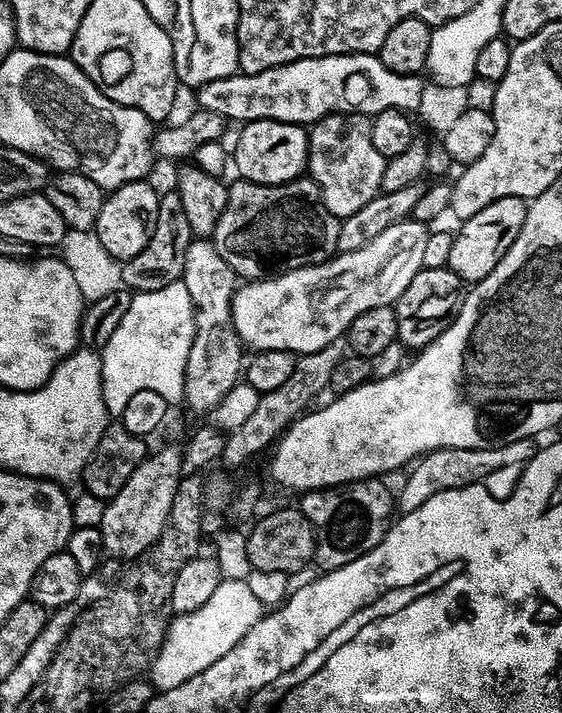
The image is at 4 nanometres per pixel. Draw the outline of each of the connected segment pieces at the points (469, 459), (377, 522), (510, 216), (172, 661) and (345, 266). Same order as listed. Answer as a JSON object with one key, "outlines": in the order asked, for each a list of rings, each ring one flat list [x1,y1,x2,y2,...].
{"outlines":[[[440,448,436,452,429,452,427,456,420,457,411,465,408,477,404,480,400,492,398,488,398,508,401,513,418,510,426,498,434,498,442,490,461,488,467,484,478,484,487,481,491,472,504,468,512,460,513,449,502,448]],[[380,478,370,480,352,480,348,484,339,484,333,488,314,488,310,492,303,493,299,497,298,507,304,513,304,517,312,523,312,529,316,531,316,555,315,563,324,572,333,572,335,568,346,566,357,560,362,554,374,550,390,525,393,523,392,508,394,512,394,492,384,485]],[[521,196,498,198,494,202,490,202,490,206,478,210,478,214,474,214,469,220,463,221,459,225,460,233,457,231,453,235,447,267,457,272,466,282,486,278,486,274,490,274,490,270,494,270,494,266,498,266,502,254,506,254,506,250,510,250,514,238,518,238,518,234,526,222,527,213,528,204]],[[223,579,214,594,190,613,177,615,168,625,164,642,150,669,152,687,163,694,206,671,222,654,230,654,250,629,266,615,266,606,254,598,247,579]],[[409,218,386,226,378,238,366,242,362,250,340,252,321,264,307,264,301,268,288,268,277,276,268,276,265,280,252,278,237,287,232,299,232,317,234,326,240,335,241,344,256,352,268,350,286,350,305,356,330,342,341,339,349,326,363,311,378,306,395,305,396,299,410,286,414,274,424,267,422,254,426,251,426,240,430,228,427,223]]]}

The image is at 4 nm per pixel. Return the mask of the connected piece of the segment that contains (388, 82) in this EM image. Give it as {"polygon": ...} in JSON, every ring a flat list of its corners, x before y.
{"polygon":[[351,52,350,54,338,54,337,56,319,56,318,58,302,58,282,66,274,66,270,70,262,70,258,74,245,72,234,76,228,76,224,80,215,80,209,84,203,84,195,89,196,104,199,107,210,110,214,114,223,116,225,121,240,120,277,120,278,122,290,122,311,126,324,116,335,112,358,112,361,116,369,118,378,115,382,110,402,108,405,110,419,109,419,98,425,81,419,75,403,76,394,70,390,70,380,60,379,55,371,52]]}

